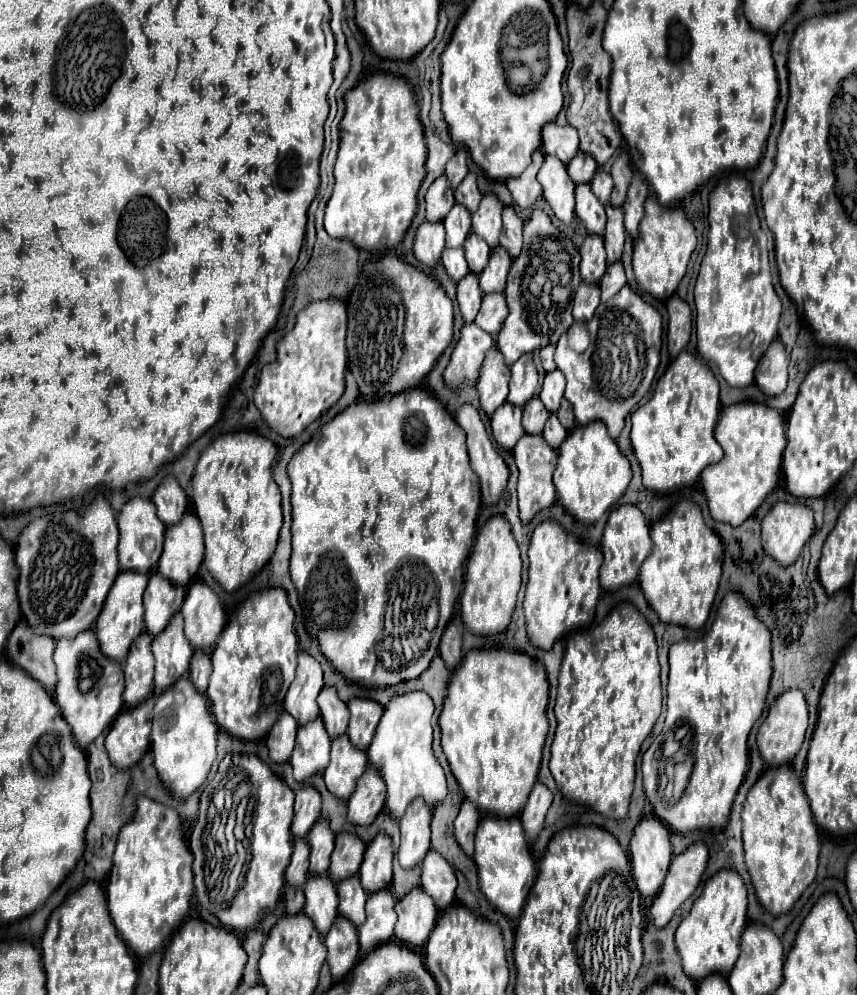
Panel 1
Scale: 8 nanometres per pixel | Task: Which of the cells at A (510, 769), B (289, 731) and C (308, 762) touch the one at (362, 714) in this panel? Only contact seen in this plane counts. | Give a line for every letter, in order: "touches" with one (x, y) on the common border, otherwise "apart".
A: apart
B: apart
C: apart

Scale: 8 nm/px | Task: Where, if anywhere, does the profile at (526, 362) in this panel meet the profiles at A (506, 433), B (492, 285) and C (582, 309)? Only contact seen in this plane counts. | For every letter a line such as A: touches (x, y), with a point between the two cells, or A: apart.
A: touches (513, 404)
B: apart
C: apart

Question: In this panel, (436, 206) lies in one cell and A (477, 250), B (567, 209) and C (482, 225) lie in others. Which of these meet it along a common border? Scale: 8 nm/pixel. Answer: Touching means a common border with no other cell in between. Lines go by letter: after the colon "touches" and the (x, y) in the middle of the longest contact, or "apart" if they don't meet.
A: apart
B: apart
C: apart

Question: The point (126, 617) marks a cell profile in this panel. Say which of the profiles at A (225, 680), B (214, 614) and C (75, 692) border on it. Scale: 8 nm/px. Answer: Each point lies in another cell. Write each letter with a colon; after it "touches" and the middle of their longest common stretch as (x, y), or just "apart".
A: apart
B: apart
C: touches (101, 650)

